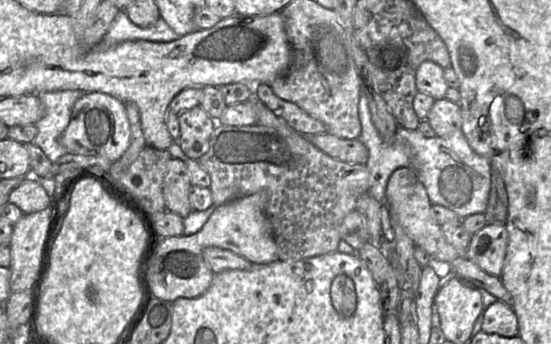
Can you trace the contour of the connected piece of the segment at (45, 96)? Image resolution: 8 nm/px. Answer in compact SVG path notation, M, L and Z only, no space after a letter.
M63 90L30 95L37 95L45 107L45 115L35 124L38 133L33 143L43 150L51 162L56 162L61 156L67 153L66 149L60 143L60 137L70 122L75 102L84 95L84 92L79 90Z

